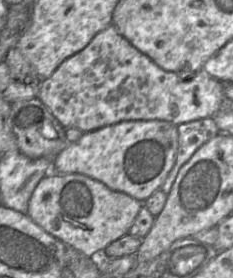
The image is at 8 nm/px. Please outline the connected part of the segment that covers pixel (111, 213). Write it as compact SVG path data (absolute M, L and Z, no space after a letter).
M50 171L40 180L33 191L29 200L27 215L47 233L90 257L126 235L142 206L143 203L133 197L113 191L103 183L85 175L78 173L58 174Z

